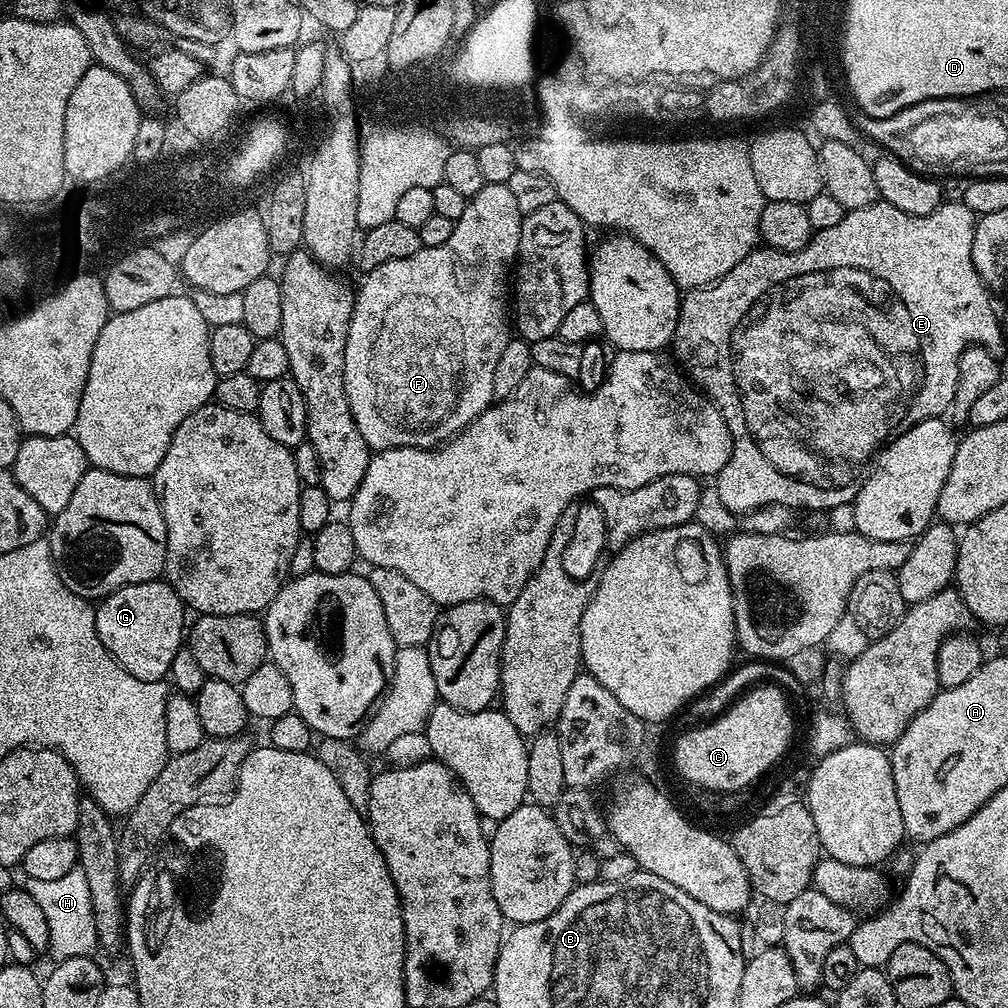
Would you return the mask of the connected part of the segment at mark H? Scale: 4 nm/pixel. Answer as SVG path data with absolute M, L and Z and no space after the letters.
M80 867L70 870L70 874L55 882L28 880L26 887L30 898L38 902L42 915L46 917L46 927L50 930L47 955L53 956L53 961L92 956L97 951L94 906L90 906L90 886L86 883L86 874L82 874Z

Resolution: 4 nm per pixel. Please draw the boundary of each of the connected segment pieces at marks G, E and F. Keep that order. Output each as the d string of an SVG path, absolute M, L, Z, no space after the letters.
M167 579L122 586L103 597L96 608L96 629L102 646L130 674L146 682L160 682L168 676L174 654L186 640L186 605Z
M877 199L876 203L870 206L862 206L862 210L845 211L842 222L838 222L821 232L813 232L808 245L802 250L798 250L797 252L779 252L777 248L757 246L752 249L750 254L746 254L746 258L742 258L742 262L738 262L738 266L734 266L734 270L727 272L721 280L715 280L704 288L694 288L683 293L680 302L680 313L678 314L678 326L676 327L676 335L674 337L674 349L676 348L674 356L682 365L683 371L687 375L688 372L692 375L690 377L691 383L715 404L716 409L722 414L722 418L732 435L730 462L726 462L726 466L722 466L722 470L717 472L714 477L714 487L718 490L718 498L722 498L722 506L726 506L726 510L730 510L733 514L739 514L756 511L760 507L766 507L767 504L781 504L791 510L798 510L798 508L822 508L822 510L829 510L834 506L841 506L842 503L851 504L860 492L862 483L860 463L863 460L869 459L868 461L871 461L885 445L895 440L896 437L901 436L906 430L910 430L918 422L943 417L945 415L943 412L947 413L951 409L956 387L958 386L958 358L963 354L965 348L979 346L996 350L999 349L999 344L1004 340L1004 332L1000 329L1000 320L996 317L995 310L992 309L993 293L982 282L982 278L972 261L974 230L976 229L977 219L976 213L971 212L963 202L956 202L956 204L941 202L930 214L915 216L914 214L906 214L906 210L898 210L898 206L890 206L886 201Z
M484 184L478 194L468 197L466 210L462 210L462 218L458 218L454 226L454 234L450 234L447 242L433 248L421 247L418 254L410 254L410 258L398 258L395 262L385 262L374 270L364 272L360 288L355 289L356 301L348 327L346 350L344 351L344 381L346 382L346 398L350 402L350 414L354 414L354 422L358 426L358 434L367 442L369 449L385 448L430 448L433 449L457 436L478 414L492 407L494 401L494 369L498 367L498 358L502 358L502 350L506 350L510 339L510 304L504 301L504 283L510 280L510 269L515 265L520 249L520 235L524 225L517 201L506 184Z

